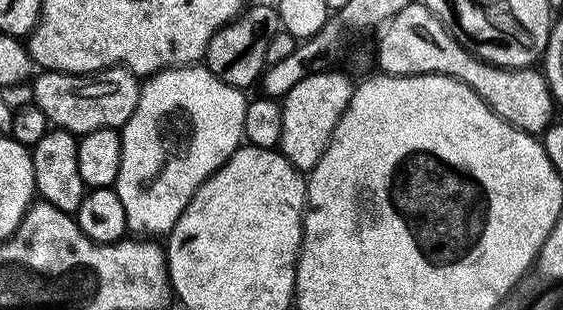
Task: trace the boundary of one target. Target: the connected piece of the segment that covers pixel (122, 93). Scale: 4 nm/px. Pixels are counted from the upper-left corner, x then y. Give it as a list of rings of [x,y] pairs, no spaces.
[[[114,67],[111,71],[101,71],[99,75],[63,75],[57,71],[45,71],[35,76],[30,90],[34,105],[46,113],[49,124],[61,131],[68,131],[77,137],[83,137],[99,131],[120,131],[134,117],[134,109],[138,109],[142,83],[132,72],[123,67]]]

